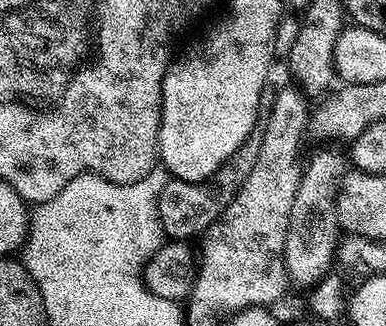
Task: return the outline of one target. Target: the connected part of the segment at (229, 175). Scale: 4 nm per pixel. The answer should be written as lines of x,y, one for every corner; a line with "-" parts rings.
256,129
228,157
228,161
219,169
211,179
205,179
202,183
189,183
183,179
173,177
167,178
164,189
160,189
158,198
158,216
162,226
162,234
170,241
190,241
195,237
201,236
218,220
220,213
236,197
240,185
244,185
244,177
252,173
252,165
256,165
256,156
260,153
260,141
262,140
261,130

